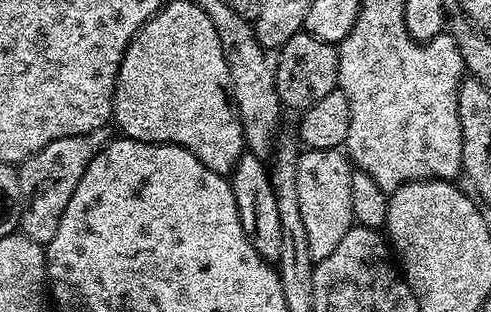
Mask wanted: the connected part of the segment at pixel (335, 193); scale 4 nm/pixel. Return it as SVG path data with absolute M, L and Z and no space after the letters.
M310 148L301 153L295 182L299 186L299 210L303 213L303 223L307 225L307 246L314 262L332 254L343 234L354 227L351 210L351 178L354 171L348 155L341 148Z

